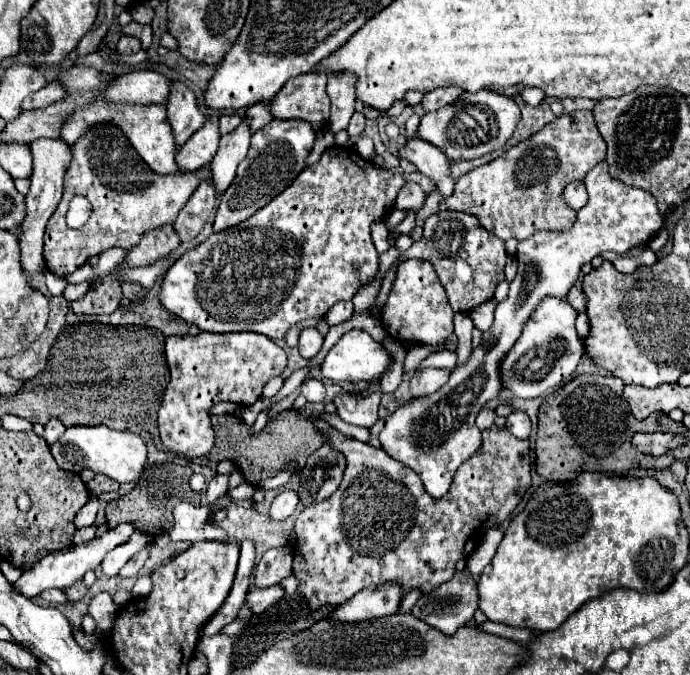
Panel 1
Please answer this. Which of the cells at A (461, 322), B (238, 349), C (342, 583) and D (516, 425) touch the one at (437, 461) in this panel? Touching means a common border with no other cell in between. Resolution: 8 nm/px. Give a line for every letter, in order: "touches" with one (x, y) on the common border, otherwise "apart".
A: touches (467, 358)
B: apart
C: touches (421, 478)
D: apart

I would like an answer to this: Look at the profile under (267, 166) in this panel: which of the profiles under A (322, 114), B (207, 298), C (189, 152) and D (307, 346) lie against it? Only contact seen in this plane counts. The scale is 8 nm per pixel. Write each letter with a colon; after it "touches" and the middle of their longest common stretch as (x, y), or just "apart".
A: touches (298, 119)
B: touches (264, 205)
C: apart
D: apart

